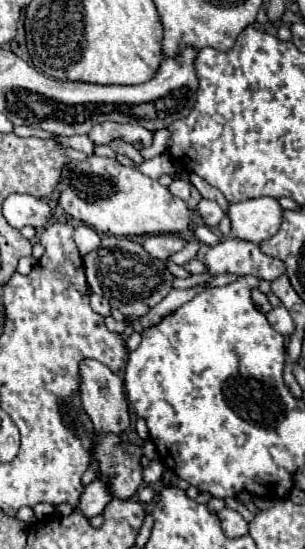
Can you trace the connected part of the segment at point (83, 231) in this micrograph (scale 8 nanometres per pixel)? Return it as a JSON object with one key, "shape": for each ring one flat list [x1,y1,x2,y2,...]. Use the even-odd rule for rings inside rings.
{"shape":[[79,224,75,228,75,236,73,238,75,238,75,244,77,244,77,248,79,248,79,252,83,256,89,254,91,250,97,250,99,242,101,242,101,236,93,228,89,228,85,224]]}

